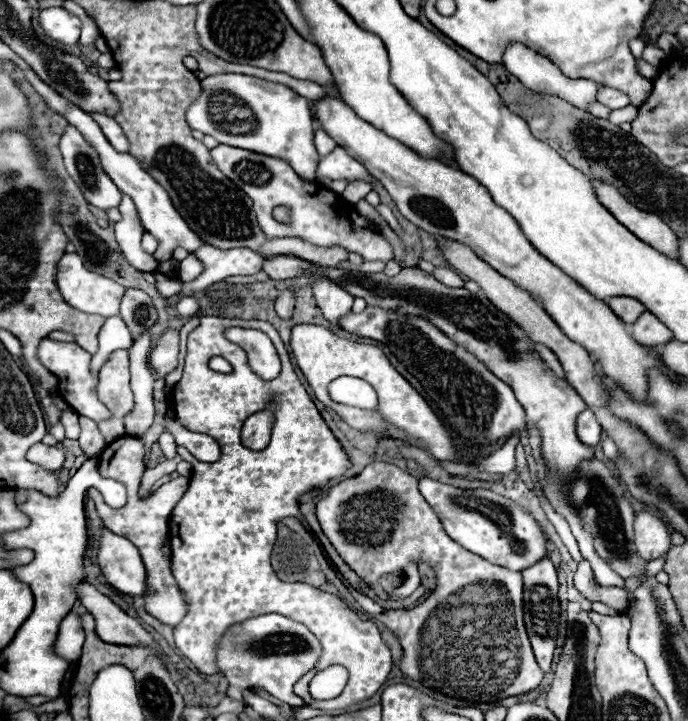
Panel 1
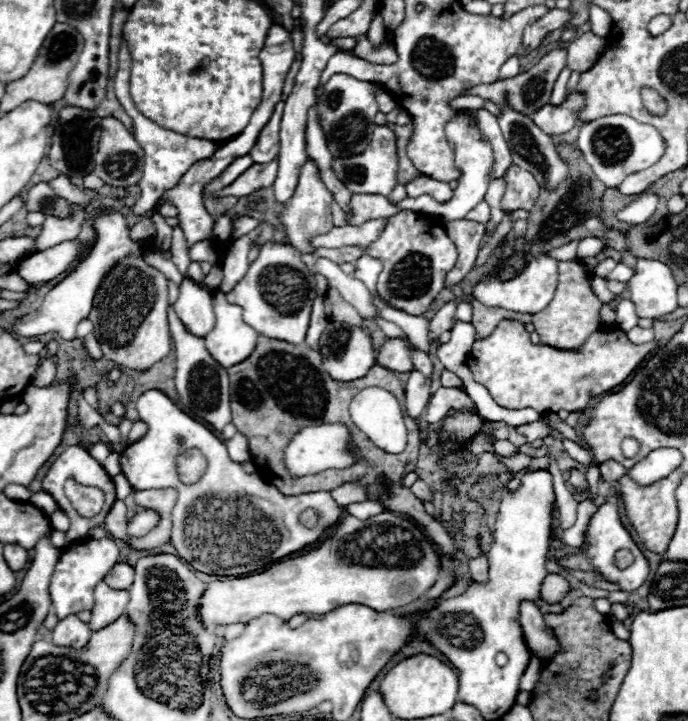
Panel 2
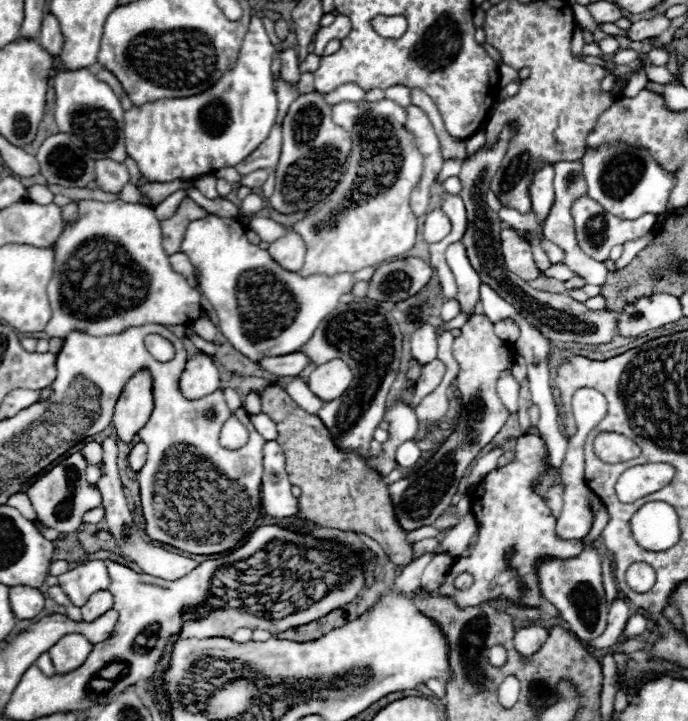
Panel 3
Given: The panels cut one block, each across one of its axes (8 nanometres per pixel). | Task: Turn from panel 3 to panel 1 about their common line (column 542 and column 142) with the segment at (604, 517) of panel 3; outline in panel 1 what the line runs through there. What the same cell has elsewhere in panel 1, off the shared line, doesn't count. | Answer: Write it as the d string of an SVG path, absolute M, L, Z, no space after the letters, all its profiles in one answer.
M104 530L100 536L98 568L106 582L128 596L144 596L146 574L140 552L130 540Z

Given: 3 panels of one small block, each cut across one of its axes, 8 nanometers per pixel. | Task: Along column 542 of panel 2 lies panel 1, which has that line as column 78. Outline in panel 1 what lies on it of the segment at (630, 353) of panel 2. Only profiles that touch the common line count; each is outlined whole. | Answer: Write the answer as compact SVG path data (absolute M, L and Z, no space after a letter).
M44 338L38 346L38 358L40 362L60 380L60 392L64 396L64 400L72 406L74 412L78 412L80 416L86 416L94 422L102 422L110 418L110 410L106 406L102 406L102 402L96 396L96 378L90 374L90 354L80 348L74 342L54 342Z

